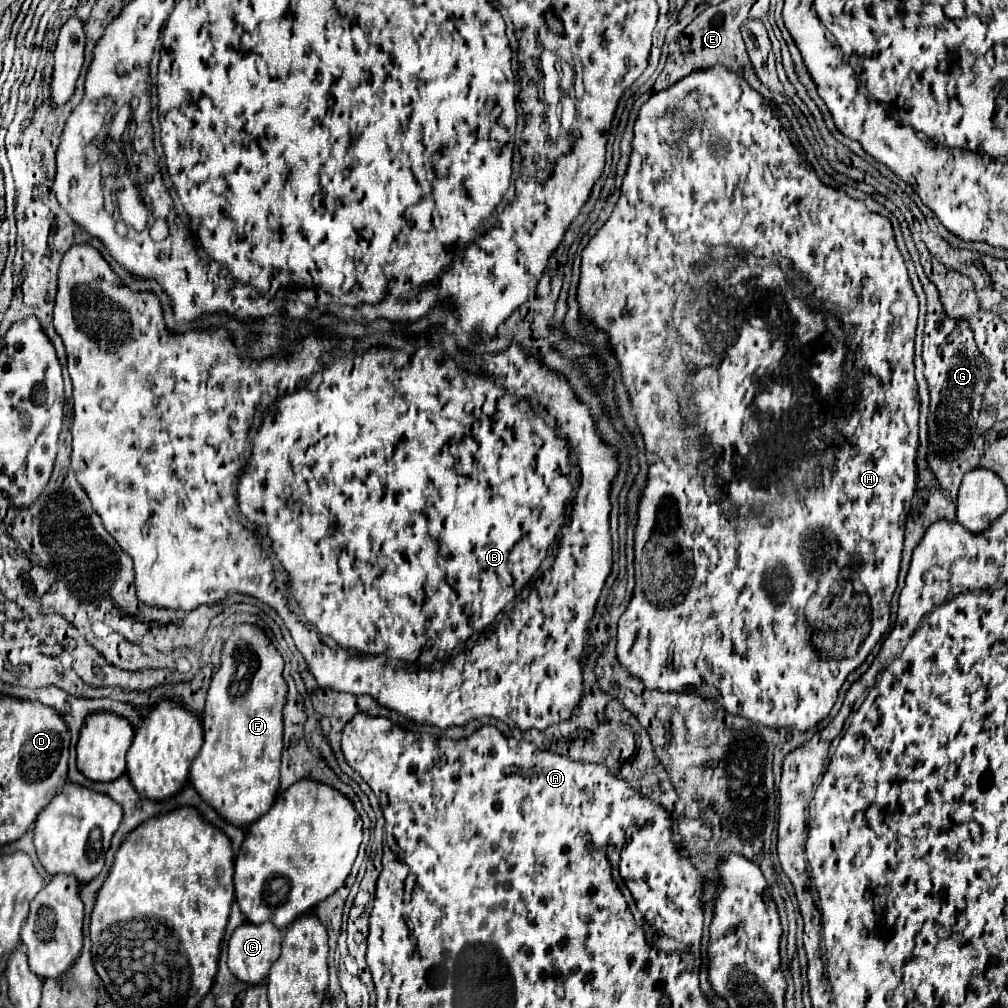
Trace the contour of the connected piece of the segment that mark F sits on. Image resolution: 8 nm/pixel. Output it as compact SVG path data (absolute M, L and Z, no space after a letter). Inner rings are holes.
M236 624L224 640L220 654L220 668L216 670L204 704L202 728L204 744L190 766L190 782L204 802L214 806L228 822L236 826L250 826L266 810L270 810L280 786L280 758L282 758L282 710L286 706L286 682L282 678L284 660L270 644L264 630L252 624Z

